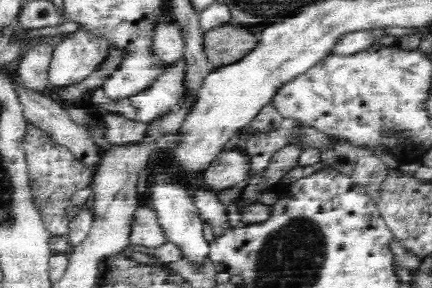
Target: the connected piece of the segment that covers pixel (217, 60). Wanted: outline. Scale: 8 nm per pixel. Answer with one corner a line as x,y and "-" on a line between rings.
228,25
205,33
204,52
210,66
216,69
243,59
258,43
255,35

